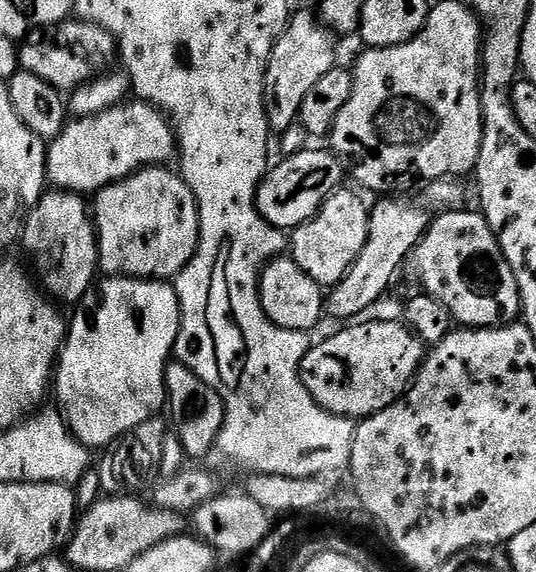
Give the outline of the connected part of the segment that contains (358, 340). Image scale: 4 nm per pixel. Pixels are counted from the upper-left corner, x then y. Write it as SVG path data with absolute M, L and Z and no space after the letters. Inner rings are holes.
M365 321L346 325L349 326L346 330L323 339L318 346L317 343L310 345L309 351L301 361L301 379L313 399L327 412L354 420L370 418L372 414L377 414L383 408L395 404L417 377L417 369L425 361L427 353L425 343L417 339L417 335L405 325L404 321Z

